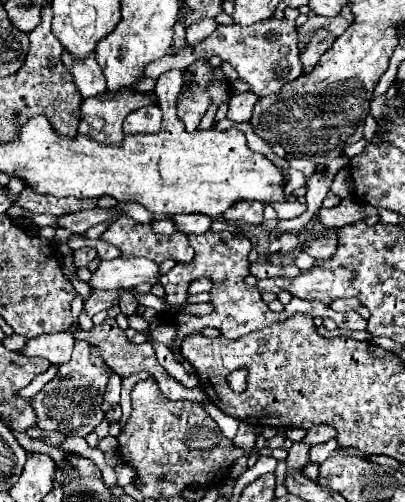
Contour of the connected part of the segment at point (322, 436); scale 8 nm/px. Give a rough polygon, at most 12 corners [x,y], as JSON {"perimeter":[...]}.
{"perimeter":[[318,424],[308,430],[304,442],[328,442],[336,436],[336,430],[328,424]]}

